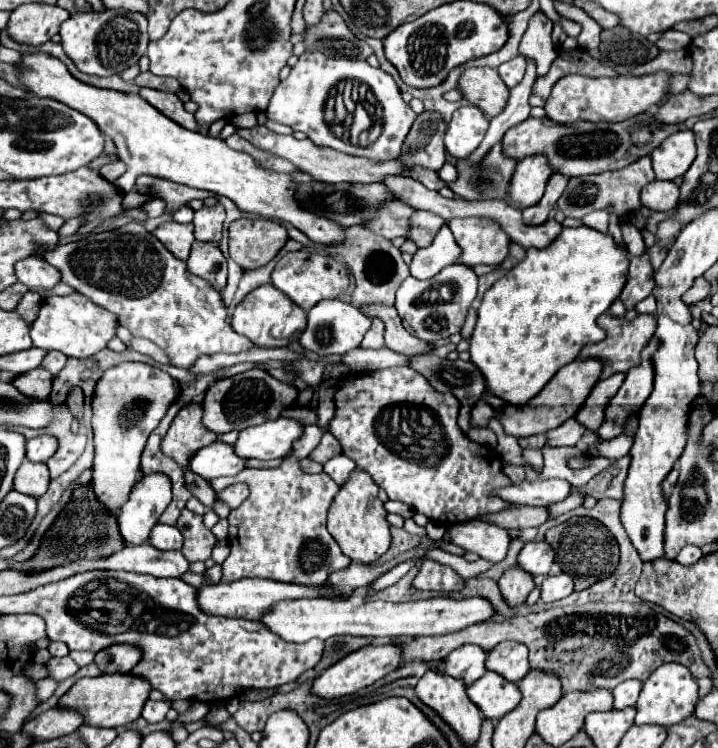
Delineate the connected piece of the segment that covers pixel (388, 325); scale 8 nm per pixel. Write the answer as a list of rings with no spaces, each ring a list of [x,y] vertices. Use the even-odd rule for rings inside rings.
[[[362,305],[364,315],[368,317],[378,317],[384,321],[384,339],[386,347],[402,353],[402,355],[420,355],[420,353],[430,353],[432,347],[428,347],[426,341],[416,339],[412,333],[408,333],[402,327],[400,317],[396,315],[394,307],[384,307],[384,305]]]

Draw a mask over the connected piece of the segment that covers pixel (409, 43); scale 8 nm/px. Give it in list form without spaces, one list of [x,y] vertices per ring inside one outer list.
[[[454,1],[440,5],[416,21],[400,25],[384,39],[386,59],[398,69],[402,81],[410,87],[426,89],[440,85],[460,63],[498,51],[508,41],[508,19],[494,7],[474,1]]]

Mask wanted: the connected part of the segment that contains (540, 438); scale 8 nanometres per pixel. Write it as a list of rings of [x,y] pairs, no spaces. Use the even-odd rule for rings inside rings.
[[[532,435],[532,437],[524,437],[524,439],[518,439],[520,447],[522,449],[528,449],[528,447],[538,447],[542,449],[546,445],[546,435]]]

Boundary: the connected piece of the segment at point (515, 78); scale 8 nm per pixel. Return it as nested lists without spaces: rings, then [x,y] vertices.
[[[518,55],[518,57],[502,63],[502,65],[498,67],[498,73],[500,73],[502,81],[506,83],[506,87],[512,89],[512,87],[516,87],[516,85],[520,83],[520,79],[522,79],[524,73],[526,73],[526,59],[524,59],[522,55]]]

